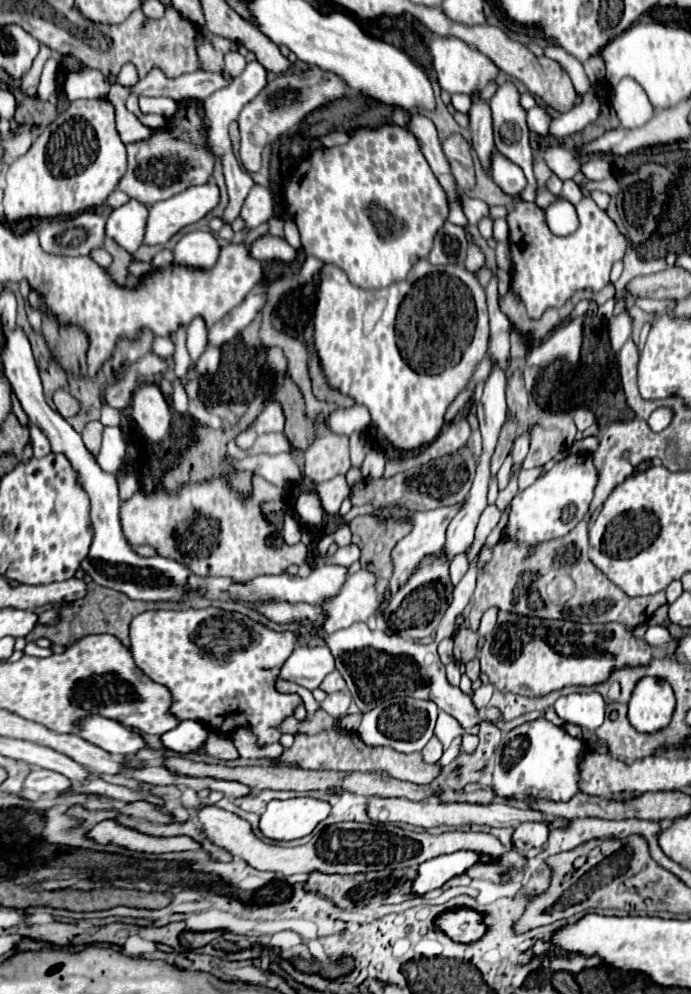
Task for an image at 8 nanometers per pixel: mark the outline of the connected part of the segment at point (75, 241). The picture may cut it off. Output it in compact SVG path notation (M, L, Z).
M83 212L75 218L39 220L39 244L49 254L87 256L105 240L105 216Z

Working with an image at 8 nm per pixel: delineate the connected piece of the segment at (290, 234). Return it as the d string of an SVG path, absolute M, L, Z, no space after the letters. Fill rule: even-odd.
M291 218L285 220L285 240L293 248L299 248L299 230L295 230L295 222L291 222Z

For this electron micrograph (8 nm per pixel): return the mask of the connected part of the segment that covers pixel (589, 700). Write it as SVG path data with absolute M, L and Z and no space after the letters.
M599 692L567 694L555 702L555 712L565 722L577 724L593 732L605 720L605 700Z

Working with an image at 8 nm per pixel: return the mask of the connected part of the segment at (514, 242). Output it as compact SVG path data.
M495 150L491 160L493 182L513 198L507 212L509 224L509 256L511 256L511 290L525 304L531 320L543 316L547 308L561 308L577 290L599 292L609 284L609 272L613 262L621 260L627 250L627 238L619 232L617 224L603 212L591 196L585 196L577 206L579 228L569 236L555 236L545 220L545 210L535 202L521 200L525 188L525 176L519 166L499 158Z

